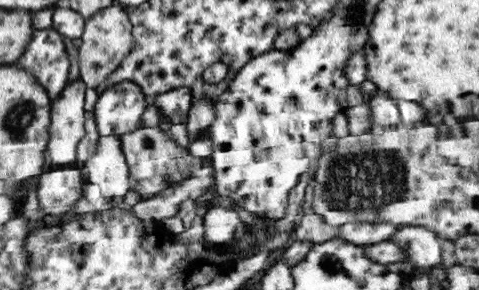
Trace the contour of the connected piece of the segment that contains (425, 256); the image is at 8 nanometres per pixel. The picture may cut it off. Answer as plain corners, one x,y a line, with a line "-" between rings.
404,226
395,232
394,244
399,244
412,262
421,268
430,269
442,258
442,239
436,232
424,226

